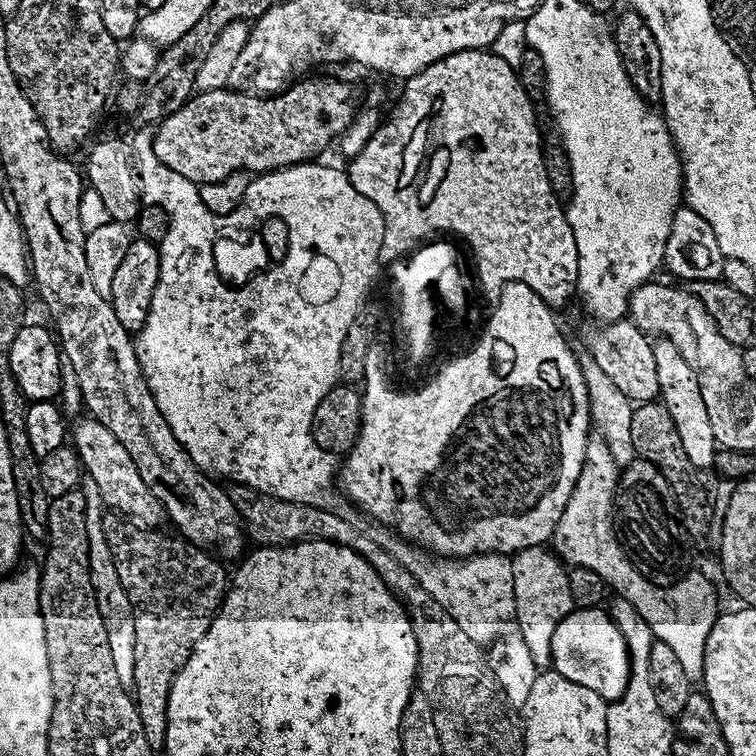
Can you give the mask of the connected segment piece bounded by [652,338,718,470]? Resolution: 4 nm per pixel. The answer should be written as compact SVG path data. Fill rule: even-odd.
M663 338L653 343L654 366L658 366L659 399L670 410L670 418L674 418L674 426L678 426L678 435L682 437L682 446L686 449L686 458L697 470L712 468L716 463L718 445L714 438L714 429L710 426L710 414L706 414L706 402L702 402L702 392L698 390L698 378L694 370L682 358L682 354L674 342Z

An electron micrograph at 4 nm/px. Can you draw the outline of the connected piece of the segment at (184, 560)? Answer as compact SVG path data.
M119 514L105 515L104 533L106 546L110 546L110 554L114 558L114 570L118 570L118 578L122 578L122 586L130 598L134 614L134 674L130 692L136 702L138 718L142 722L142 734L146 734L146 742L150 742L152 753L160 754L164 751L166 738L166 710L170 686L180 673L180 668L190 658L196 643L204 637L206 630L211 626L212 617L215 616L216 609L224 598L225 565L211 551L190 544L175 535L163 536L160 530L134 524Z

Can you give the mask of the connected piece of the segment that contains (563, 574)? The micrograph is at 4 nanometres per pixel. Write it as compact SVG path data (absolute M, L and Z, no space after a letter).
M547 547L523 548L511 557L514 570L514 598L516 599L515 627L518 635L526 642L526 650L534 658L537 669L544 670L552 663L552 639L554 630L562 618L574 610L570 598L568 568L562 563L555 551Z

